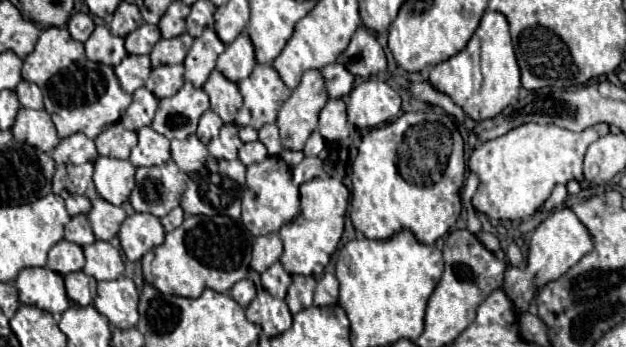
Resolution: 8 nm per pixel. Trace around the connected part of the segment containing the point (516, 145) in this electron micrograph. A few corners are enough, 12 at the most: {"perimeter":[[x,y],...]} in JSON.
{"perimeter":[[510,130],[478,144],[474,208],[530,218],[608,132]]}

